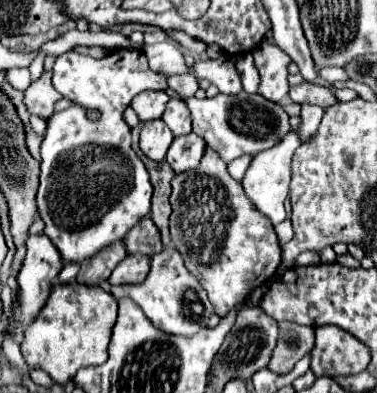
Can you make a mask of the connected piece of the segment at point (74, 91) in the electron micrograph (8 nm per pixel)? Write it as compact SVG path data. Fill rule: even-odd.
M114 49L102 59L66 51L56 57L52 71L52 85L64 99L72 101L64 111L54 113L48 119L46 137L42 141L42 163L40 163L40 187L38 187L38 213L46 223L44 233L50 237L54 247L60 251L66 263L82 263L110 243L124 239L126 231L134 227L144 215L150 213L152 183L144 163L138 159L130 145L130 127L124 121L124 109L132 97L146 89L166 89L166 75L160 75L148 67L148 59L138 49ZM88 111L98 111L98 119L90 119Z

